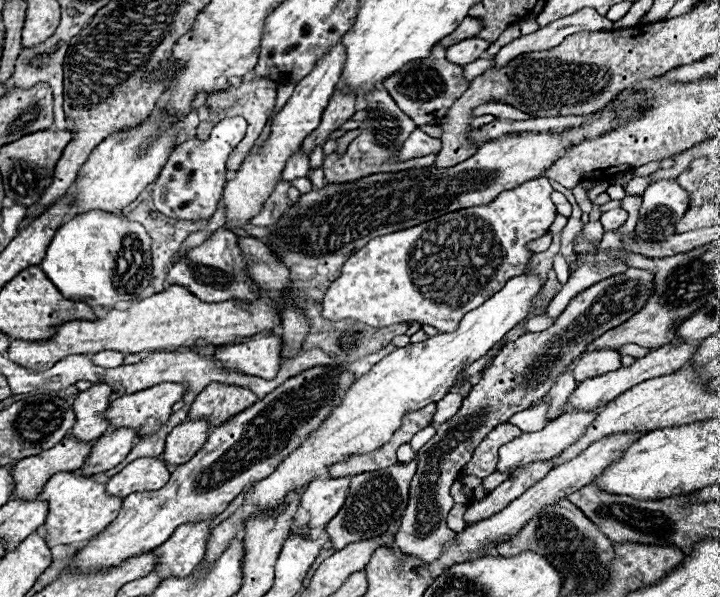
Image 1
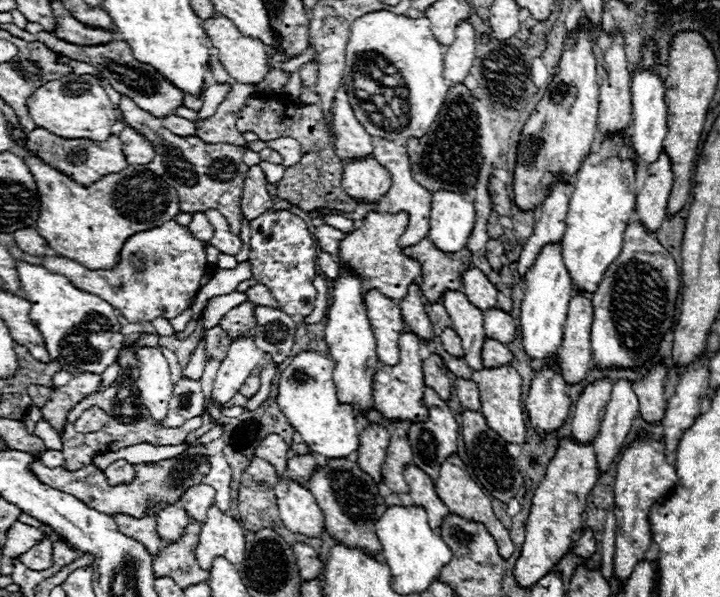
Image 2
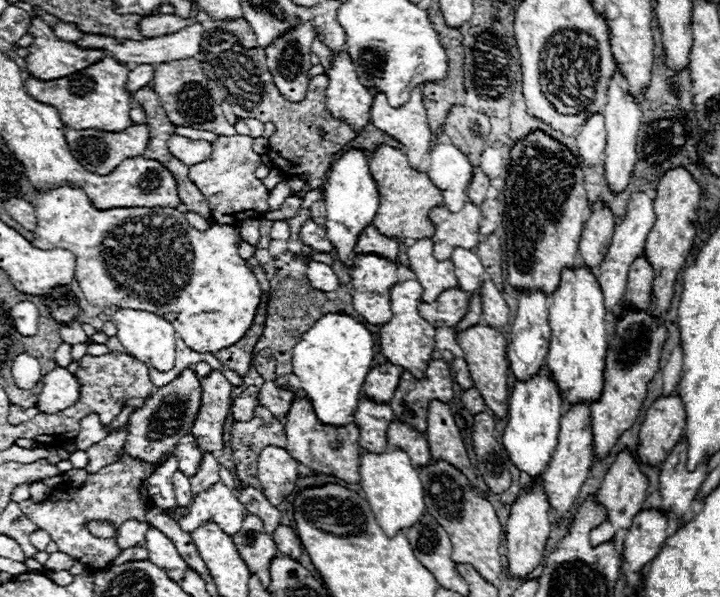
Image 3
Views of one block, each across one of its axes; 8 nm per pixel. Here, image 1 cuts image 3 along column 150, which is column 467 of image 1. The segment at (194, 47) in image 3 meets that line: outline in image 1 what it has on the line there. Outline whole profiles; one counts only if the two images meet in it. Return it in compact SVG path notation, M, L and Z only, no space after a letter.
M478 36L474 38L466 38L466 40L460 40L452 46L448 46L448 60L452 60L454 64L460 64L460 66L466 66L474 60L478 60L482 56L482 52L486 52L486 48L490 46L488 40L482 40Z

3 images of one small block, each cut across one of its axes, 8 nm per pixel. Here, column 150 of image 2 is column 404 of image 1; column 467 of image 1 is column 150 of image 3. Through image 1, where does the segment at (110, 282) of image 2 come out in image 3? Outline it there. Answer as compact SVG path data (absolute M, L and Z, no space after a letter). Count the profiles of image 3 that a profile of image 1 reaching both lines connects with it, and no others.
M68 186L34 192L32 200L38 212L38 228L32 244L36 248L66 248L76 258L76 282L86 300L96 306L134 308L152 312L168 320L176 334L194 352L216 352L242 340L254 324L262 290L254 272L238 256L240 234L226 224L214 224L200 232L192 228L176 208L112 208L96 210L82 190Z

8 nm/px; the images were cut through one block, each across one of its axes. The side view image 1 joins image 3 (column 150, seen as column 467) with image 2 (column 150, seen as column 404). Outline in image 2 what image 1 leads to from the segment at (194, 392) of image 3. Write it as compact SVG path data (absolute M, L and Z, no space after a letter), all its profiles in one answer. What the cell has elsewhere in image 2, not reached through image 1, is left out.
M146 512L142 518L134 518L128 514L116 514L116 524L124 536L138 540L152 556L160 552L160 536L156 534L156 514Z

